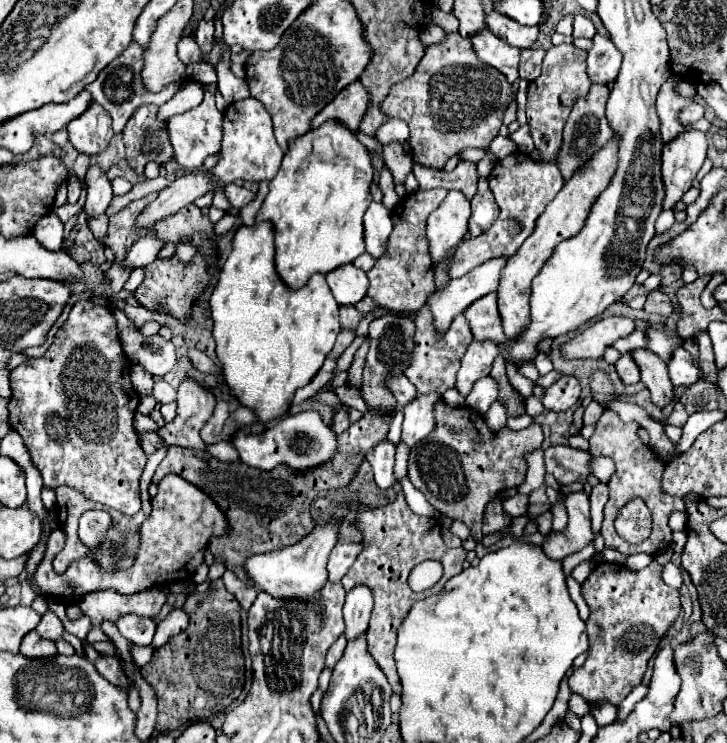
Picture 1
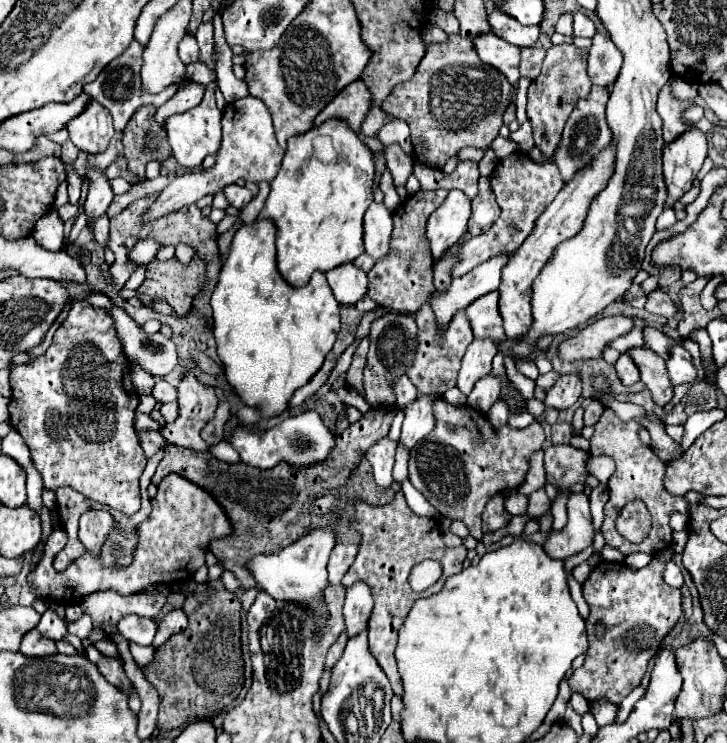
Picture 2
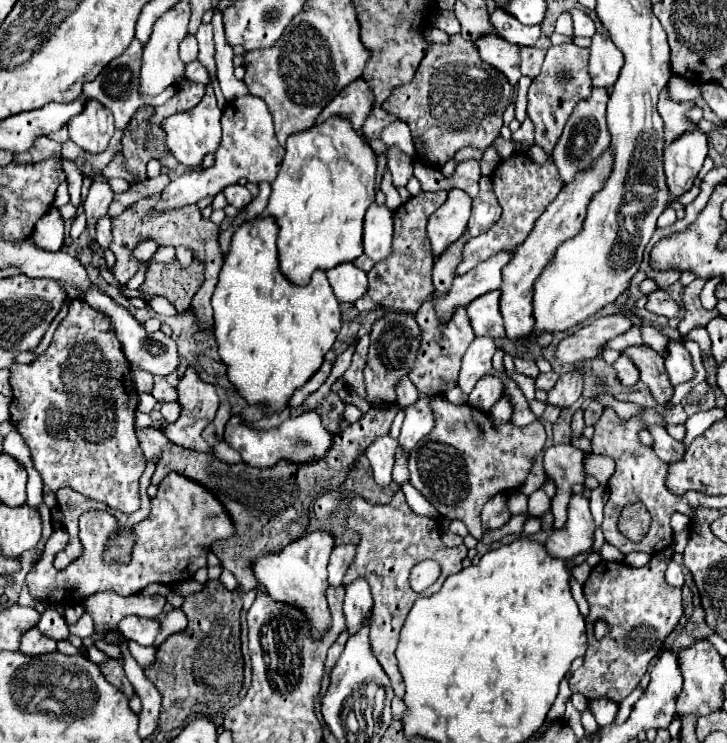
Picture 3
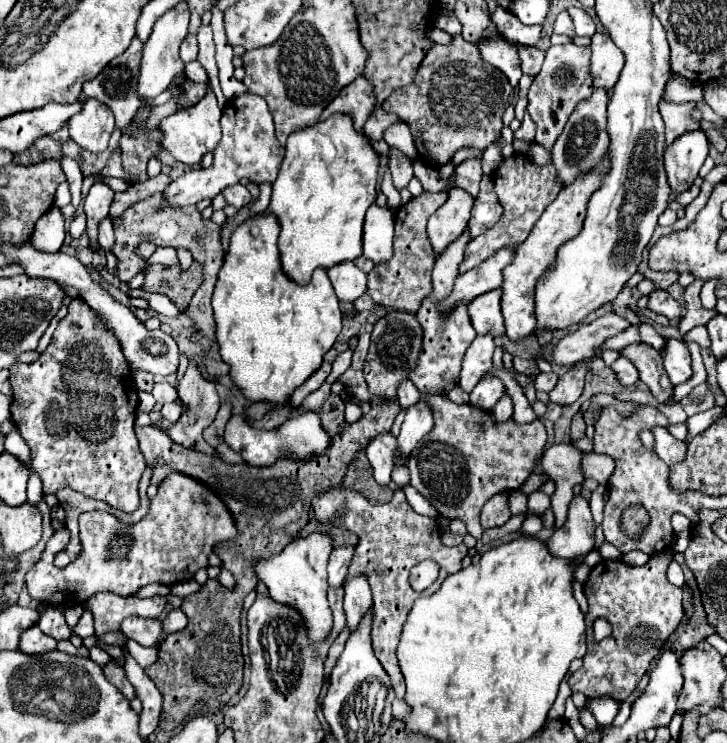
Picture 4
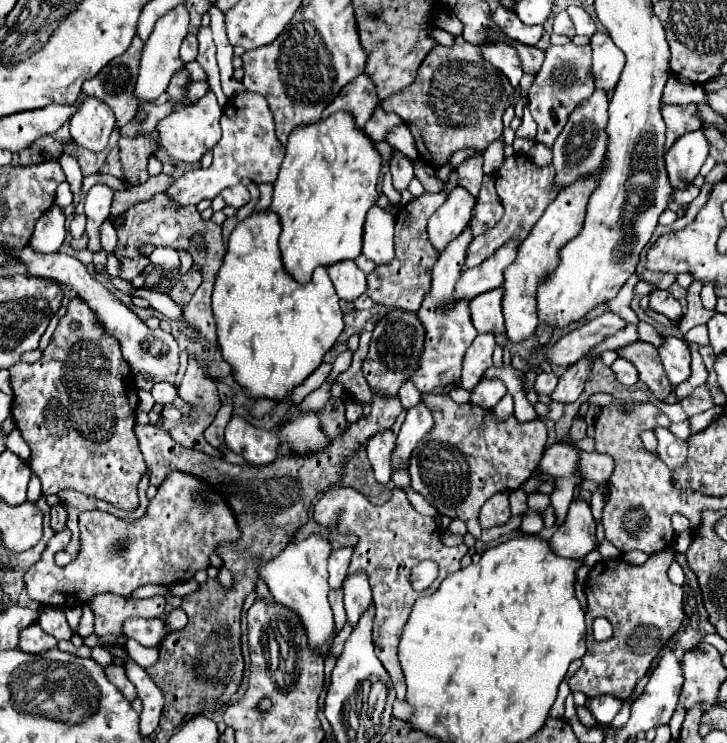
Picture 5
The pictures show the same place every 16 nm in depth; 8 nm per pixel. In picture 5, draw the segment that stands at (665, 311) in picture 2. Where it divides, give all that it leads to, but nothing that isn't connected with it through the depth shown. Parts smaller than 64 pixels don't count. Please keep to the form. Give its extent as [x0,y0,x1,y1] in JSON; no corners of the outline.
[648,290,682,320]

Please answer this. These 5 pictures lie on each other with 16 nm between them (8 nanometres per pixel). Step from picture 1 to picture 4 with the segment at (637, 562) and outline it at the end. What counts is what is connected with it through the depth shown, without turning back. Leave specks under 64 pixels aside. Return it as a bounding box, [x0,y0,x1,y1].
[622,551,650,566]

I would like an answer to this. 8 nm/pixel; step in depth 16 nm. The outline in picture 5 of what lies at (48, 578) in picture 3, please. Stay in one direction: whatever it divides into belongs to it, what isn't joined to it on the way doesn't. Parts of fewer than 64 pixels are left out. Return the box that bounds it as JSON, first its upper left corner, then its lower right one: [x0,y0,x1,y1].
[24,472,240,606]

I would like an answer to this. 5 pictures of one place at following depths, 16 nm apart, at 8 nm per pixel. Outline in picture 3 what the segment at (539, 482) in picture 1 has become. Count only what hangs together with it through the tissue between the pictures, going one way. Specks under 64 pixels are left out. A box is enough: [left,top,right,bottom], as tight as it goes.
[524,458,546,494]

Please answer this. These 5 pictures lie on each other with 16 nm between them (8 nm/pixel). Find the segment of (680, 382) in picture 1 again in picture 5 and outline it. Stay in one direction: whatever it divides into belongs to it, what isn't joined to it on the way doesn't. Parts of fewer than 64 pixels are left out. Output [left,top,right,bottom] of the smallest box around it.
[658,336,690,386]

